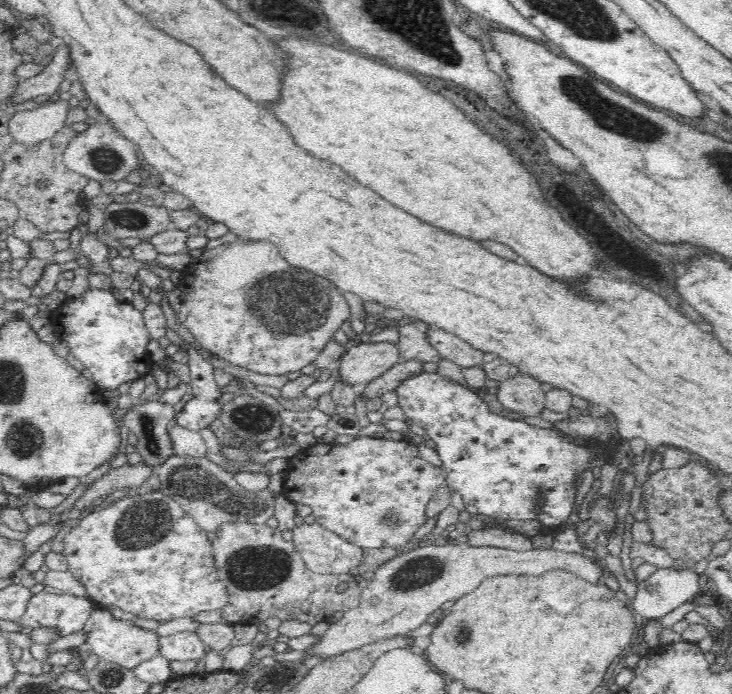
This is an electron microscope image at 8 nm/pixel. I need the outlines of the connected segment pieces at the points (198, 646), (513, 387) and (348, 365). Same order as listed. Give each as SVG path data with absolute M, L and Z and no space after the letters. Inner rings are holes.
M175 633L159 636L159 654L167 660L192 660L204 658L206 646L196 633Z
M517 375L502 383L498 383L498 400L501 405L522 416L542 416L544 410L544 390L541 382L530 375Z
M362 342L348 348L337 363L339 374L361 388L384 374L402 360L402 349L396 342Z

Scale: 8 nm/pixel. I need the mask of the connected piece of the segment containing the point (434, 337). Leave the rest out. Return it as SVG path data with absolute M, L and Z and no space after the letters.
M424 323L425 340L438 352L441 359L446 359L460 367L482 364L482 352L475 350L468 342L444 331L438 326Z

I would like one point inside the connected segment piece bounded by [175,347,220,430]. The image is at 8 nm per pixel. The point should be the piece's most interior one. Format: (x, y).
(200, 407)

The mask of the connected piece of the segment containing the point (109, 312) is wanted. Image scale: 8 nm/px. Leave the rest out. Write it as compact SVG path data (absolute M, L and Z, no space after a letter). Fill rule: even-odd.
M89 287L72 298L67 297L51 313L52 327L57 339L70 348L80 361L91 382L102 392L117 390L127 382L144 377L150 368L146 357L150 334L143 315L130 301L120 301L115 289Z

